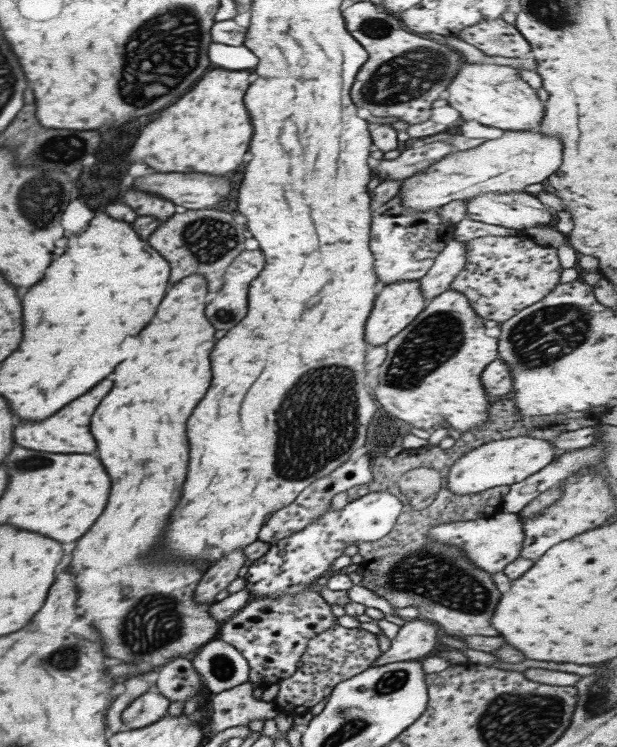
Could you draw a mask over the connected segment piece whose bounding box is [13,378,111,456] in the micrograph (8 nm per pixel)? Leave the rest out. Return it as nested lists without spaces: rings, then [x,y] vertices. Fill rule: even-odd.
[[[105,378],[105,380],[101,380],[101,384],[97,384],[95,388],[91,388],[91,392],[85,392],[85,396],[79,396],[71,404],[67,404],[65,408],[61,408],[61,412],[55,412],[55,416],[49,416],[49,418],[41,420],[39,424],[21,424],[19,422],[17,428],[13,430],[15,444],[21,446],[21,448],[37,450],[37,452],[93,454],[95,456],[95,440],[89,434],[89,426],[87,424],[91,420],[91,414],[93,414],[95,406],[109,392],[109,388],[111,388],[111,382]]]

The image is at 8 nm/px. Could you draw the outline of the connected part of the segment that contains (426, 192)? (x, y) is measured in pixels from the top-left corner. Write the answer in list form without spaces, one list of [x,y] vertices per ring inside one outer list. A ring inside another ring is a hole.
[[[504,130],[501,137],[489,139],[467,150],[453,151],[425,169],[403,179],[397,196],[407,212],[425,212],[453,200],[464,200],[485,192],[521,192],[529,184],[539,184],[561,164],[561,139],[533,130]]]

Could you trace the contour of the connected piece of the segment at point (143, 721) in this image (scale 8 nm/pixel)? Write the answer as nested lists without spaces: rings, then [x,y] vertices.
[[[145,692],[132,700],[121,712],[122,730],[133,730],[149,726],[166,715],[169,700],[159,692]]]

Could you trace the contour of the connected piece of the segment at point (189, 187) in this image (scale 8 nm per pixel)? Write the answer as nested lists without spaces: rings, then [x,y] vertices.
[[[145,174],[133,178],[131,186],[139,192],[155,194],[187,210],[207,209],[223,200],[229,192],[227,178],[209,178],[205,174]]]

